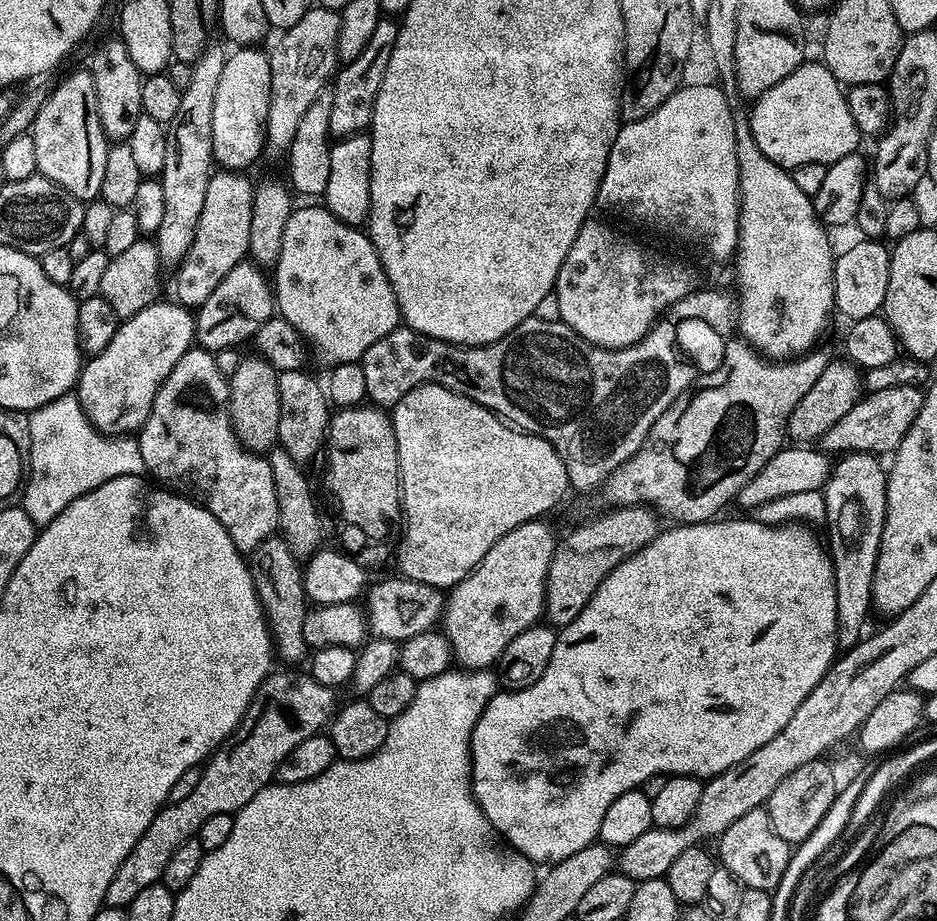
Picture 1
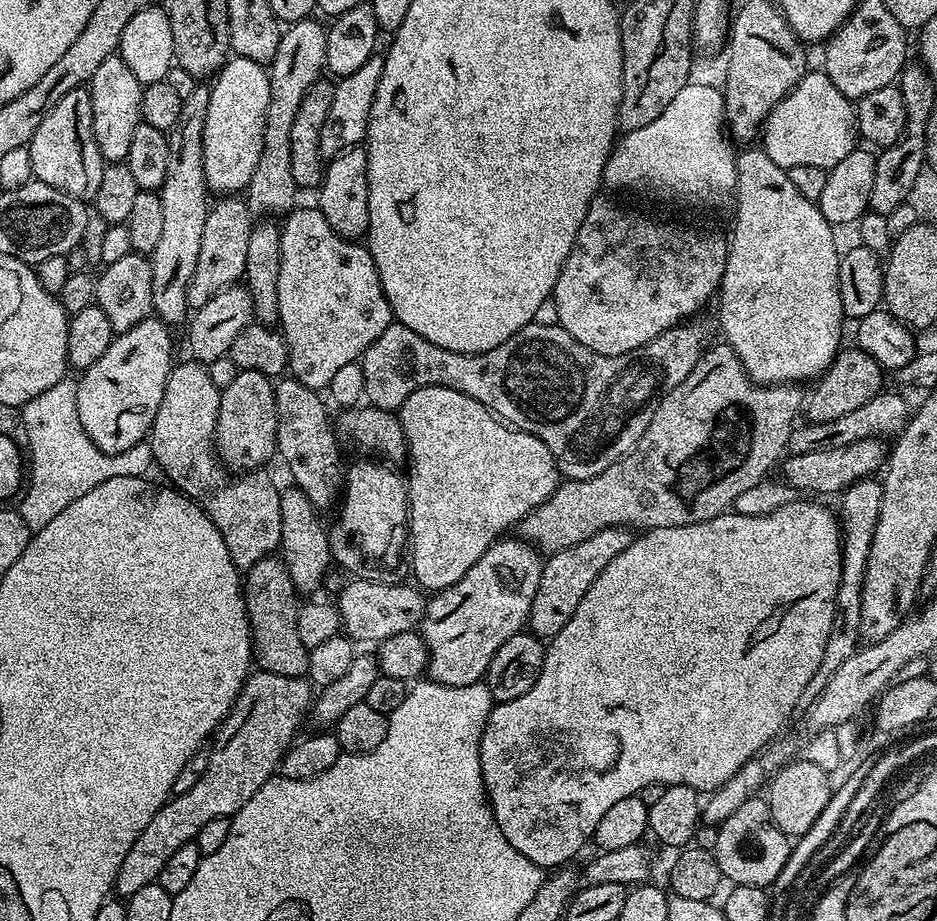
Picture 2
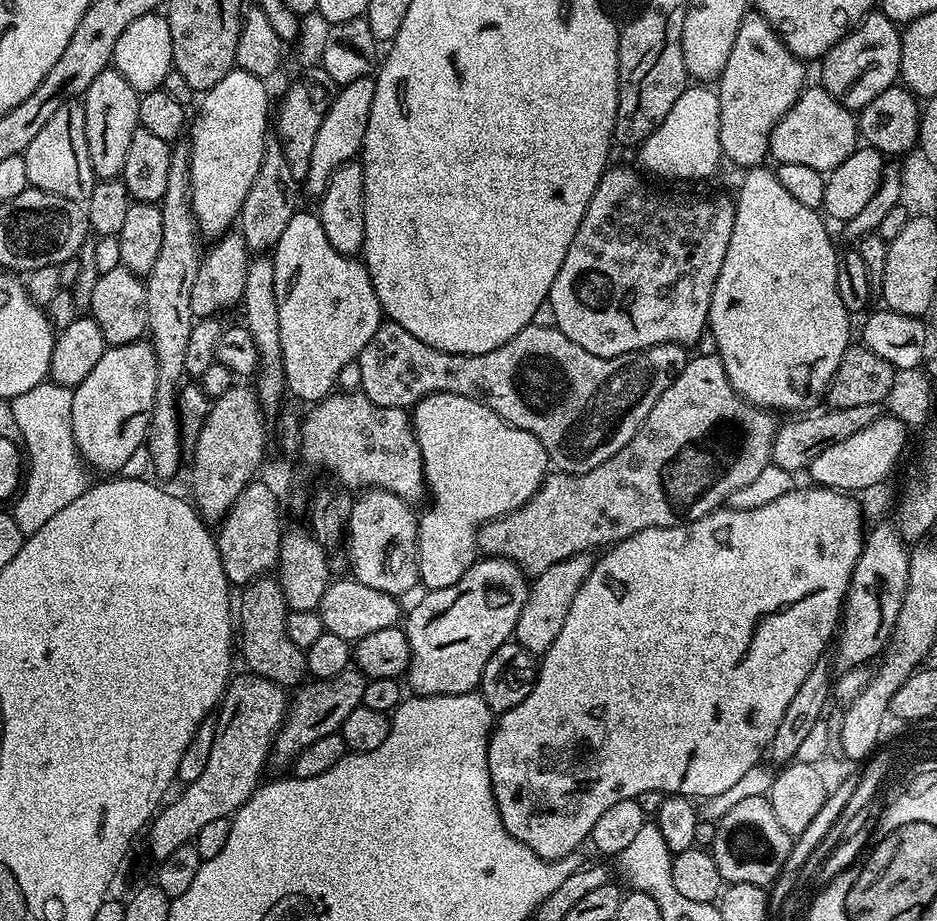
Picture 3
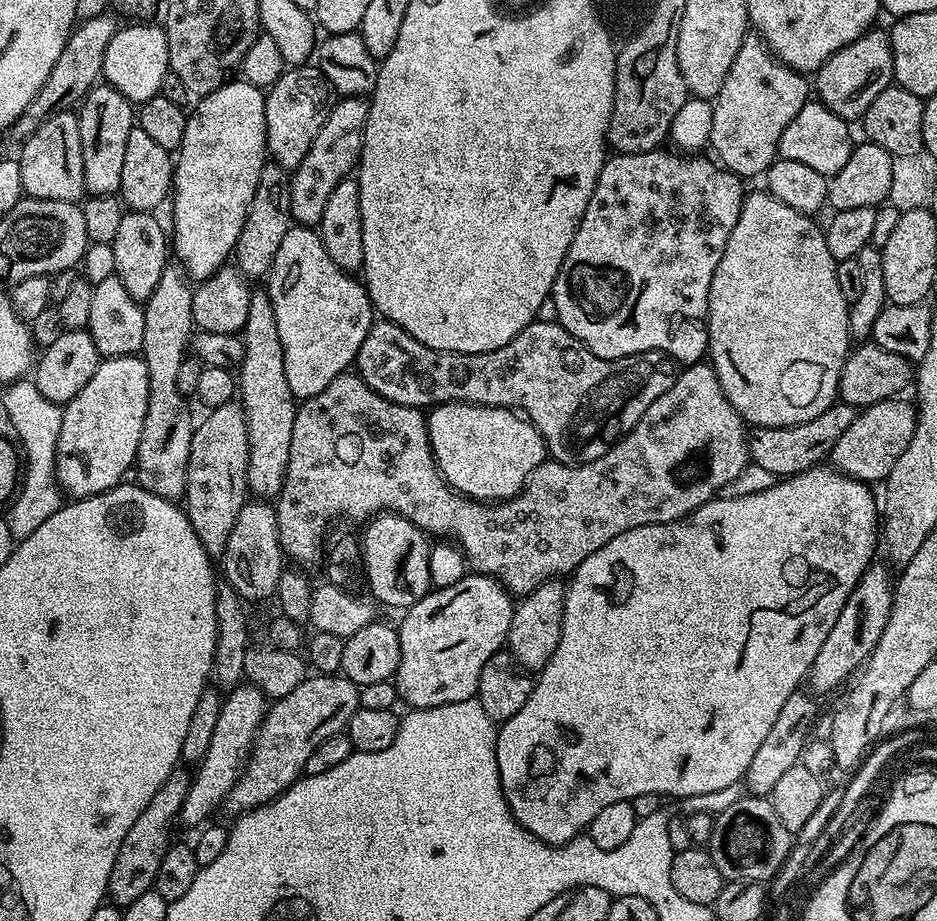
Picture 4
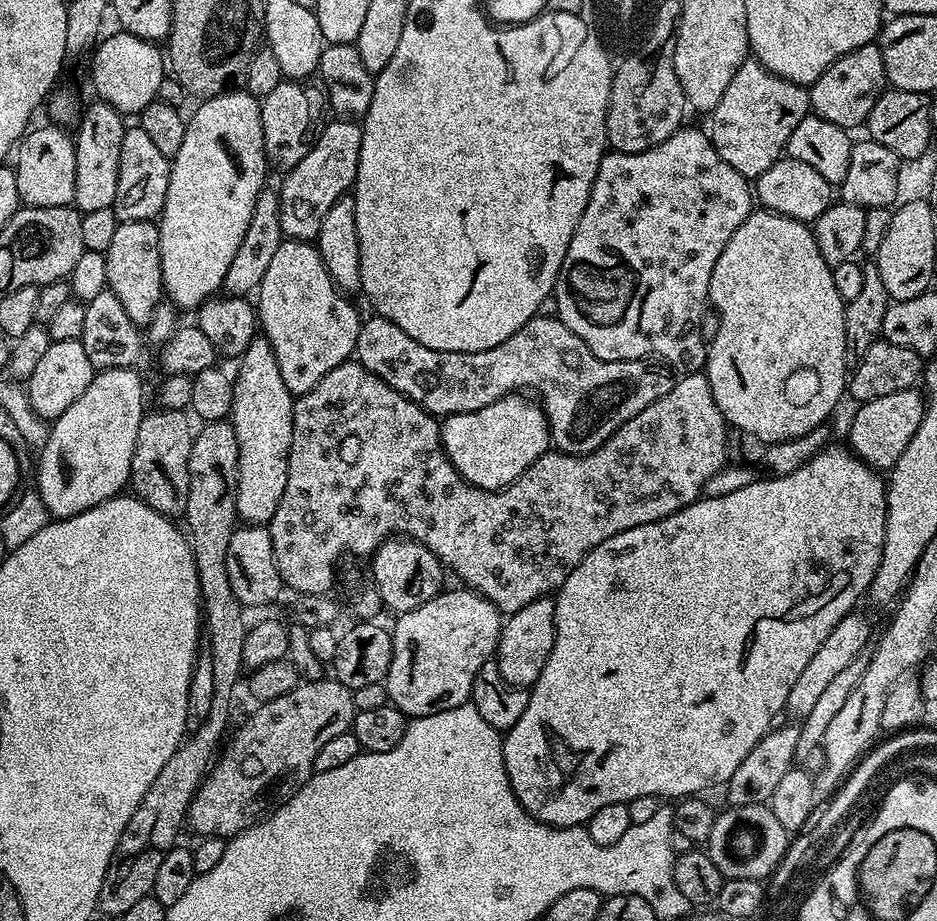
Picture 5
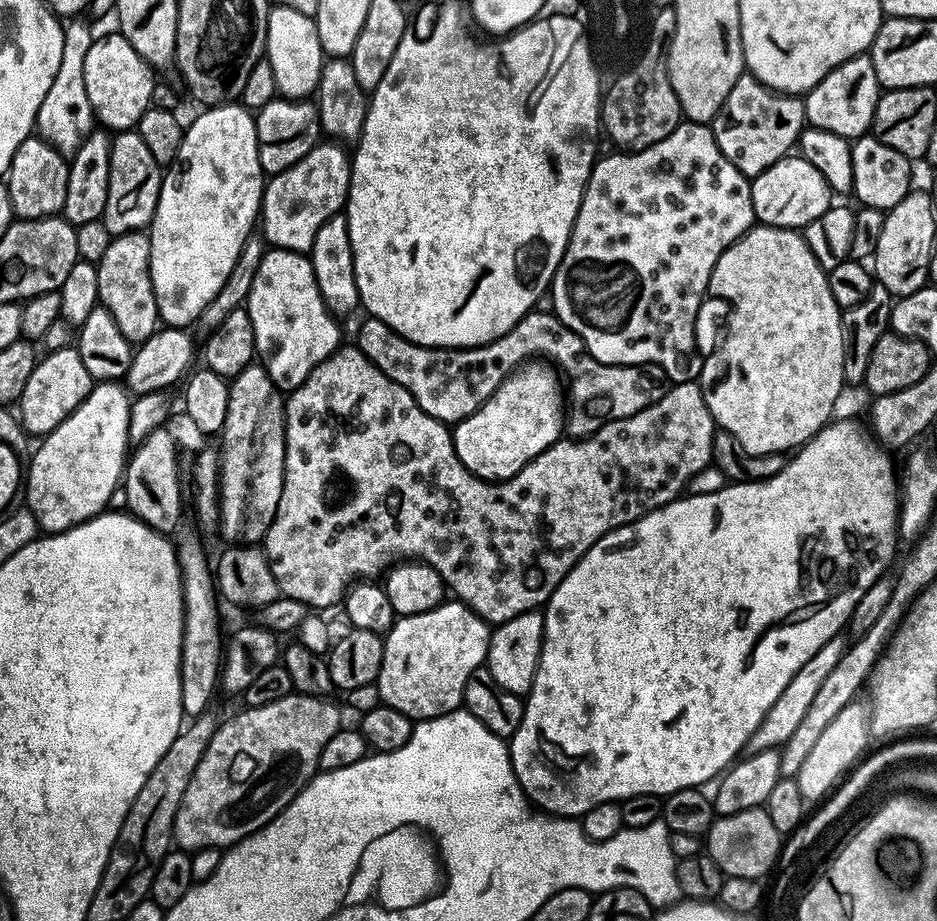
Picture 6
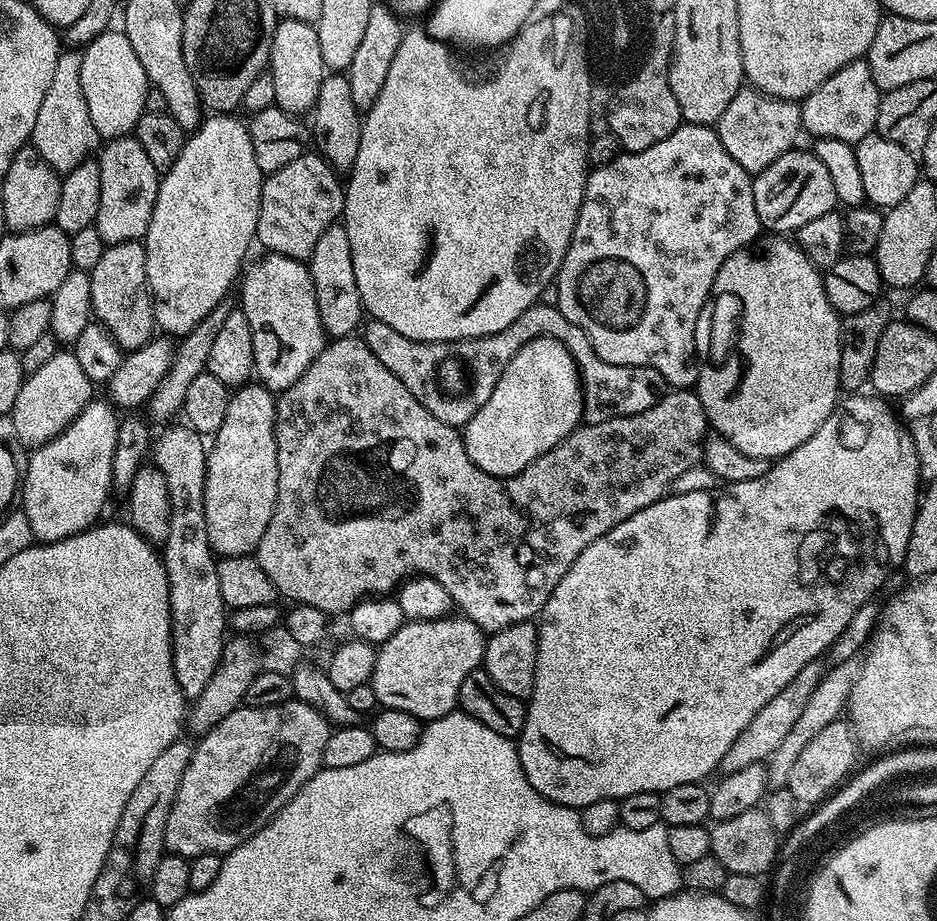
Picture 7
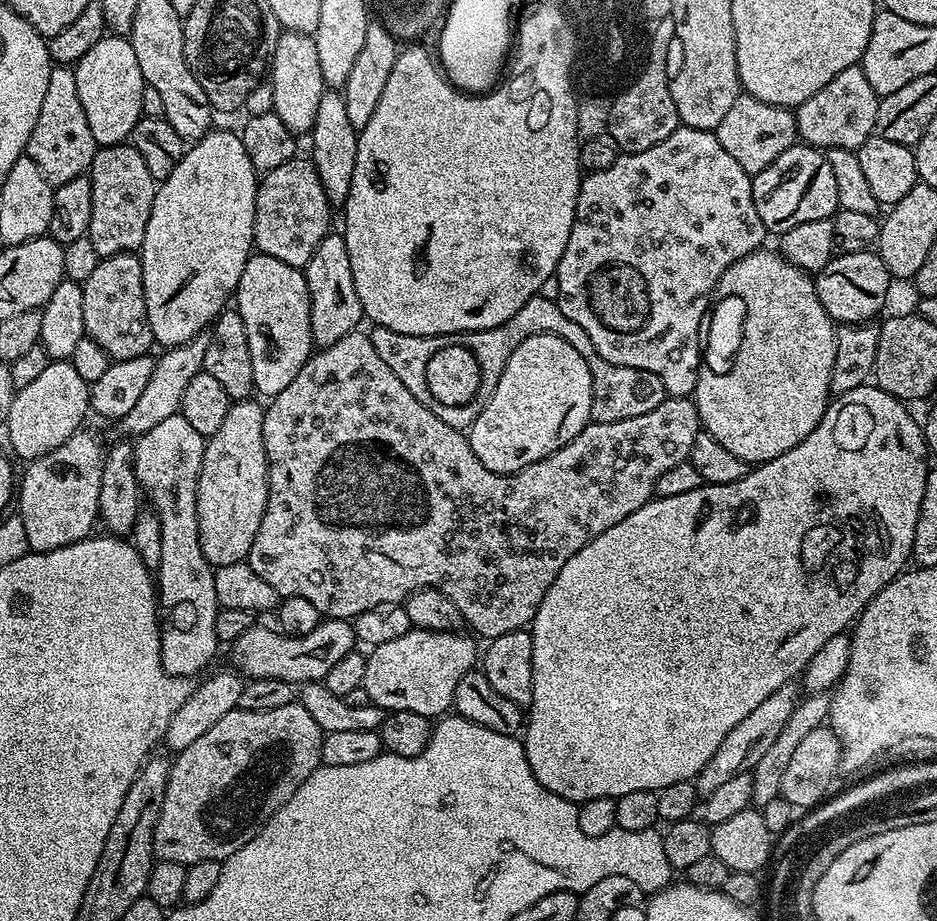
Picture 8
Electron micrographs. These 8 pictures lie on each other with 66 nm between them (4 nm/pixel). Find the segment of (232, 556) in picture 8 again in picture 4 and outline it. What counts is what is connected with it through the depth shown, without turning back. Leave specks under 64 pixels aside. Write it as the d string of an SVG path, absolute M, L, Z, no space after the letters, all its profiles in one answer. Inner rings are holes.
M253 291L242 339L244 358L238 369L238 403L244 409L249 434L247 491L256 498L275 498L280 495L288 469L290 434L294 430L298 401L292 395L290 382L286 382L282 338L278 338L274 306L267 291Z

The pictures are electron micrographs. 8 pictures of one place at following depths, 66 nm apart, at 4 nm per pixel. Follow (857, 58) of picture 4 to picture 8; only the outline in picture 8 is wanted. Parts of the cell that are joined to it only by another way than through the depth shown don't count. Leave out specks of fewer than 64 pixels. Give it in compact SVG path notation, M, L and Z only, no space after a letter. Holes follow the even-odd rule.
M863 67L847 68L830 78L818 94L806 98L795 109L796 131L805 144L821 150L851 148L859 150L876 131L876 115L880 105L874 86L866 78Z

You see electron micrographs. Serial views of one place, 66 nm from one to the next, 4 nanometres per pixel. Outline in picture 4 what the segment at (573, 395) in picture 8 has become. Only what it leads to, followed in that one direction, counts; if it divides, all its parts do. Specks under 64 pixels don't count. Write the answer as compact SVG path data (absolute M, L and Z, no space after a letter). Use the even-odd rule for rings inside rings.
M438 404L427 413L426 419L428 421L428 437L430 438L432 453L436 459L438 470L444 476L444 481L452 487L452 491L458 492L462 496L468 496L472 500L481 502L511 500L519 492L524 491L528 479L532 476L532 472L539 464L543 464L546 459L546 441L540 435L540 431L532 425L531 420L525 418L523 415L517 414L511 408L487 408L484 404Z

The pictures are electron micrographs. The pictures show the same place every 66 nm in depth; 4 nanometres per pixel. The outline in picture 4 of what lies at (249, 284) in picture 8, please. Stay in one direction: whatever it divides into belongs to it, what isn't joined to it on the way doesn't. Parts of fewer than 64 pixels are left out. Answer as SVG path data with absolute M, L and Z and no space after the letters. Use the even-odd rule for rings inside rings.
M293 226L286 230L282 243L278 245L278 254L274 257L274 266L268 271L266 283L268 283L266 285L268 297L274 306L274 322L278 326L278 338L282 338L282 354L286 362L286 382L290 382L290 390L297 401L309 400L314 394L322 394L322 390L326 390L326 386L330 386L330 382L334 382L334 378L347 373L355 365L358 350L362 346L362 342L366 342L366 334L372 329L374 323L372 300L368 296L367 288L355 275L343 272L341 268L334 266L334 258L330 258L330 254L326 254L326 246L322 246L319 231L312 226Z

